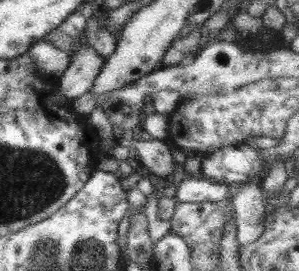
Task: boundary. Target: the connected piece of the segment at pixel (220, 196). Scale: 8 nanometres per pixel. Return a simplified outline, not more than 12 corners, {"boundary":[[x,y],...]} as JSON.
{"boundary":[[191,176],[173,197],[178,204],[220,202],[231,195],[222,182]]}

